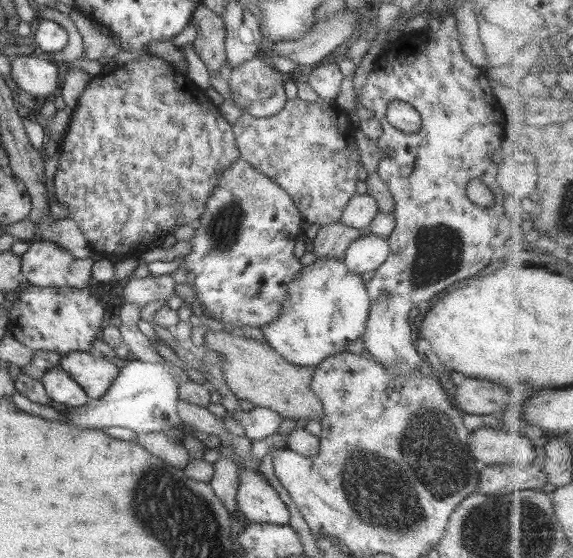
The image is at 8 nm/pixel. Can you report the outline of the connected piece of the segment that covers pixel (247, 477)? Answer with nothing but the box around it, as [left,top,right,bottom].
[236,467,289,525]

